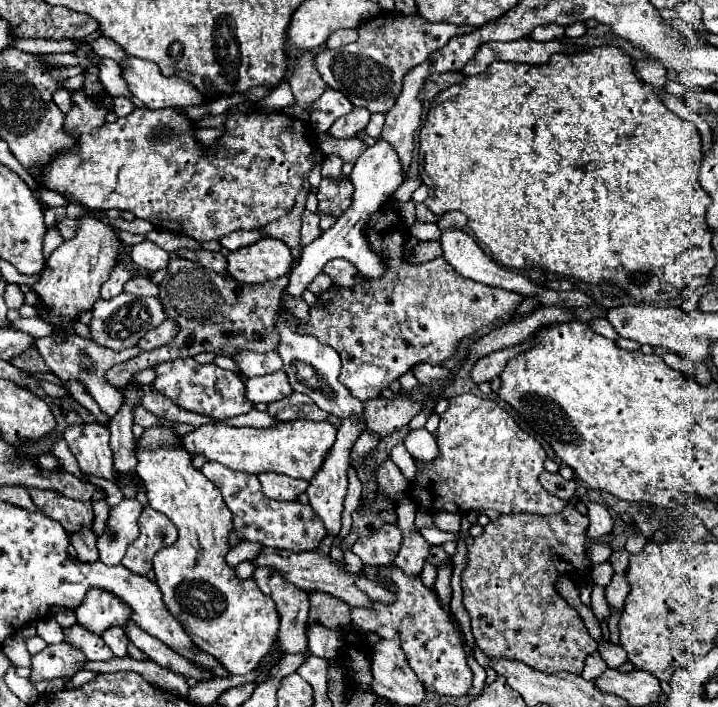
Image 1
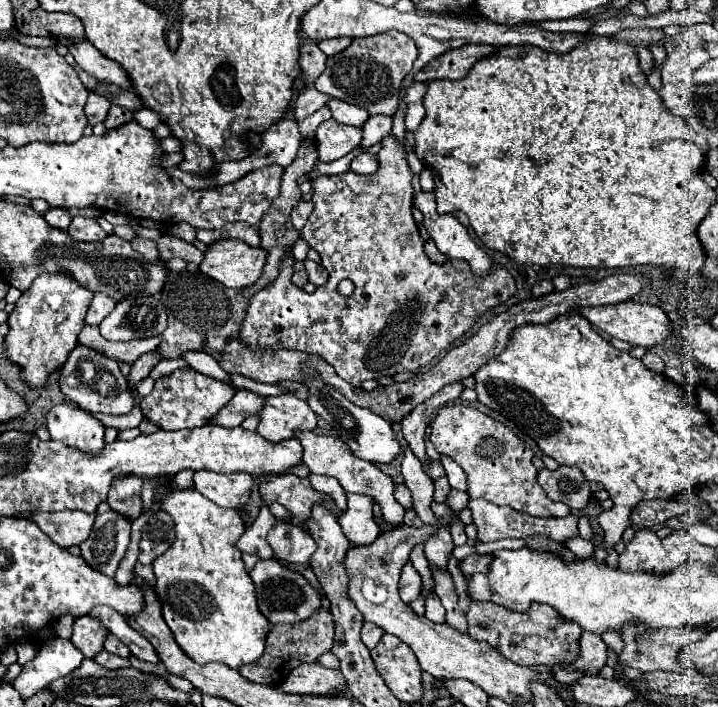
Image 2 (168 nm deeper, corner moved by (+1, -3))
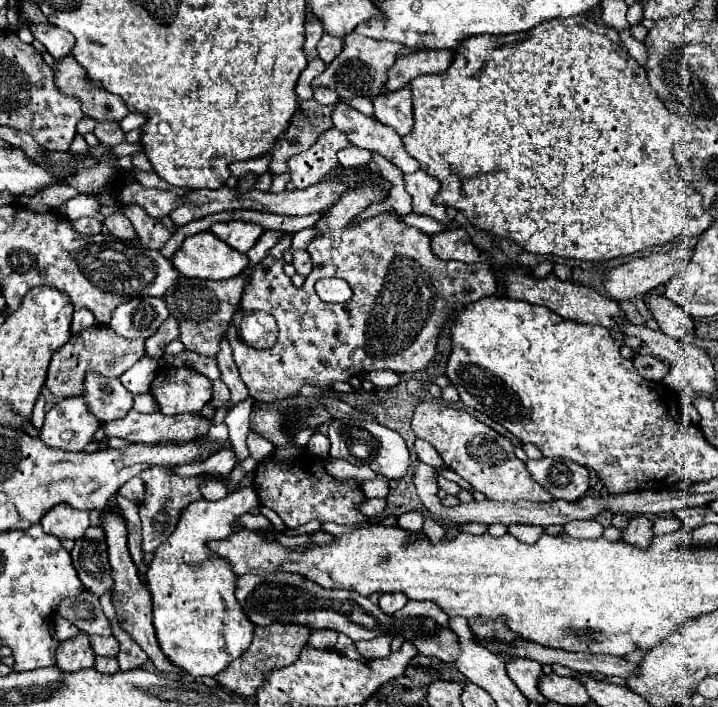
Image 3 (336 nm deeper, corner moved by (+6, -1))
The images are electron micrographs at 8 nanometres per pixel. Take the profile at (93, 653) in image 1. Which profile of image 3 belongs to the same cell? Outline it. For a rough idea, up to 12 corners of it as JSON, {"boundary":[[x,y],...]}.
{"boundary":[[96,657],[98,671],[116,673],[120,669],[116,657]]}

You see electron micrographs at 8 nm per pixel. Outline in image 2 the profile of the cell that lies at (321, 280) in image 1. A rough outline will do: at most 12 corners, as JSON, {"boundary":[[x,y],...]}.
{"boundary":[[305,259],[309,281],[321,287],[327,271],[311,259]]}

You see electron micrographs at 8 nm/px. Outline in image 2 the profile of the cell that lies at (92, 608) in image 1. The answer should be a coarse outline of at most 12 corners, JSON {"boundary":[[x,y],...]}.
{"boundary":[[85,615],[75,621],[71,643],[93,659],[109,631]]}

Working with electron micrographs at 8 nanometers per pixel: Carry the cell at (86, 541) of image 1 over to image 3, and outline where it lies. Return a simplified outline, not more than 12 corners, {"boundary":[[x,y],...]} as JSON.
{"boundary":[[56,505],[40,525],[58,539],[78,539],[90,527],[88,511]]}

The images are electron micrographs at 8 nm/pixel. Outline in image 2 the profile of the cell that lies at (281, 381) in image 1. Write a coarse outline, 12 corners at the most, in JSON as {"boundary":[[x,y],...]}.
{"boundary":[[241,389],[209,425],[239,427],[263,407],[263,399]]}

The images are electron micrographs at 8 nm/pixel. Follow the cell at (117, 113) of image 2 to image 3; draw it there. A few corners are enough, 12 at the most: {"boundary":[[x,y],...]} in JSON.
{"boundary":[[100,121],[94,135],[104,145],[124,141],[118,121]]}

